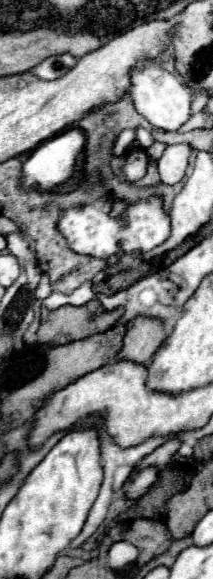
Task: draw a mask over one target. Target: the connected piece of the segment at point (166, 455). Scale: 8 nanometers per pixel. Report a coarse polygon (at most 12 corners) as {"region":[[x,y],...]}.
{"region":[[170,438],[152,454],[142,458],[134,474],[148,466],[166,466],[180,448],[176,438]]}

